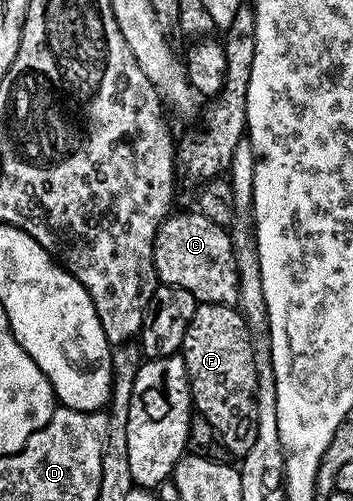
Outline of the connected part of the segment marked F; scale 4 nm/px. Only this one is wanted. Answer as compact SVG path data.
M196 303L189 330L185 330L181 355L191 383L194 411L207 419L208 426L223 439L235 458L242 458L253 446L253 438L257 438L257 370L253 366L251 331L238 307Z

